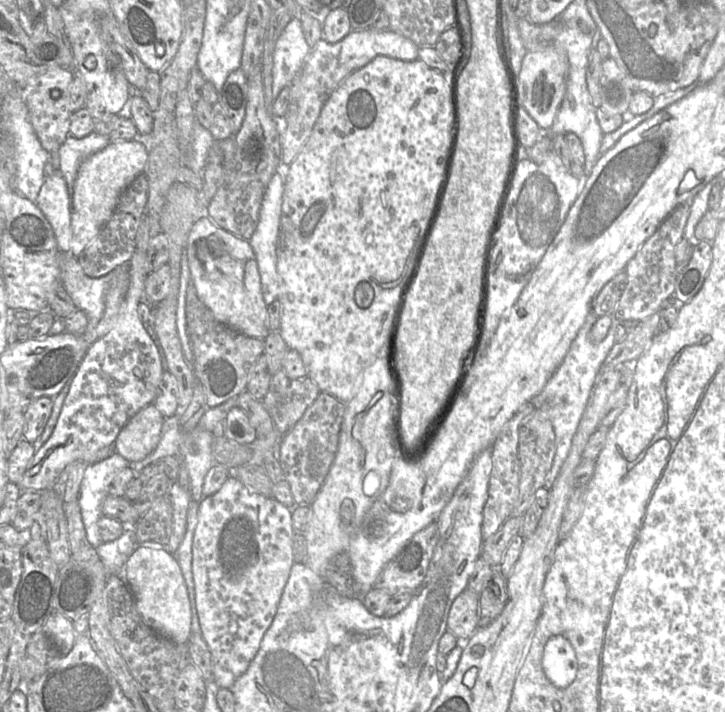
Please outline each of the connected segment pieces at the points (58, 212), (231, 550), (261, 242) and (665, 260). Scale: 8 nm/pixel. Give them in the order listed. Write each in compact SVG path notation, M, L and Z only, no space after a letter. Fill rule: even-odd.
M60 172L46 177L36 204L52 226L61 252L70 252L71 203L66 181Z
M228 477L216 493L199 503L192 571L199 624L211 654L212 682L218 689L231 688L246 672L276 615L294 564L293 534L291 508L274 498L252 492L234 477Z
M276 172L265 191L257 227L248 240L258 266L262 294L268 306L278 299L277 239L282 214L285 175Z
M691 202L679 204L627 264L625 268L627 284L615 310L615 318L642 321L660 312L666 303L672 301L679 266L675 259L675 249L678 242L684 237L690 207Z

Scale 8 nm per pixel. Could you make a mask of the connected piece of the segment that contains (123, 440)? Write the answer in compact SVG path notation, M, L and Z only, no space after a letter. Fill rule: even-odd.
M149 404L138 411L118 434L115 451L129 462L141 461L157 446L165 418Z

